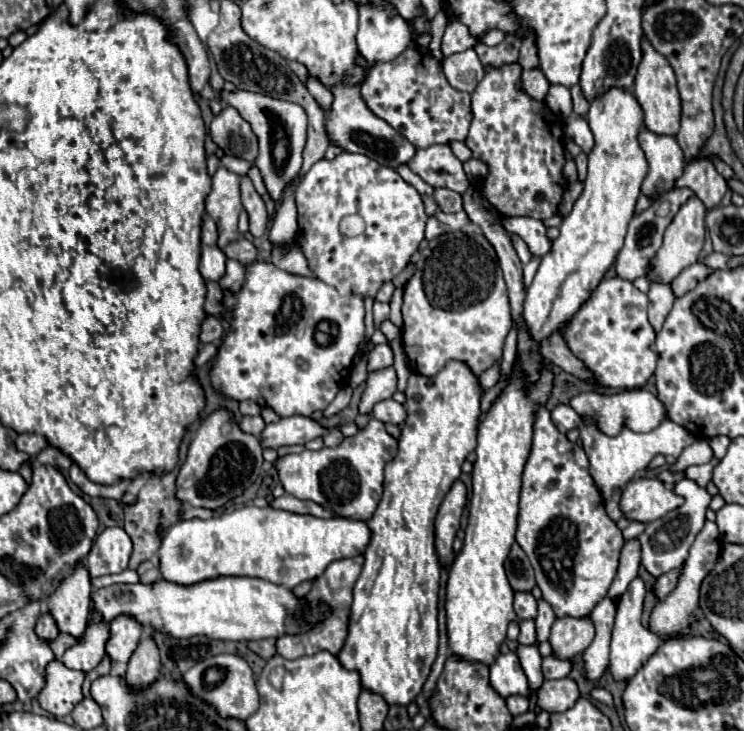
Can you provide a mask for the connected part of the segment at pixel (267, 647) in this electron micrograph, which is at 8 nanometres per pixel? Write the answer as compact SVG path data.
M260 639L260 641L248 641L248 647L260 655L262 659L270 659L276 655L276 639Z

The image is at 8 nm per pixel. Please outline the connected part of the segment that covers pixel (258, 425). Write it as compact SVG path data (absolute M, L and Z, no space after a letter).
M258 415L258 417L242 417L242 419L238 421L238 425L240 425L240 429L242 429L244 433L250 433L250 435L254 435L254 437L258 437L260 431L264 429L264 421L262 421L260 415Z

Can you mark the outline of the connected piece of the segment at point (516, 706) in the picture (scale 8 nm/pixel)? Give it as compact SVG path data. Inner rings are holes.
M512 695L512 697L508 697L508 699L506 699L506 705L508 705L508 709L510 709L512 715L520 715L520 713L528 711L528 707L530 707L528 699L522 697L522 695Z

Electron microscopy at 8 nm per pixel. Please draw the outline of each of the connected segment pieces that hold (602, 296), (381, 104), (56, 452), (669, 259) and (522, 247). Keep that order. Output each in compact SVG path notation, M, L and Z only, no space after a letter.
M604 279L562 331L572 353L610 389L642 389L654 375L658 353L652 351L656 331L648 321L648 297L630 281Z
M410 45L394 61L374 65L362 85L362 97L380 119L402 133L416 149L466 141L470 129L470 93L450 87L442 73L442 63L426 49Z
M48 445L46 449L42 449L42 453L38 453L36 459L40 463L48 463L48 465L54 465L58 469L70 469L70 465L72 465L72 459L66 457L66 453L62 453L60 449L56 449L52 445Z
M692 197L688 203L684 203L680 207L680 211L676 213L670 227L664 233L664 243L662 243L660 251L654 257L654 269L650 271L652 281L670 283L682 269L686 269L688 265L698 261L698 255L700 255L702 245L704 245L704 235L706 235L704 217L706 217L706 207L702 205L702 201L698 197Z
M512 235L512 243L514 243L514 249L516 249L516 253L518 253L520 261L522 261L522 263L528 263L528 261L530 261L530 257L532 257L532 253L530 253L528 245L526 245L518 235Z

